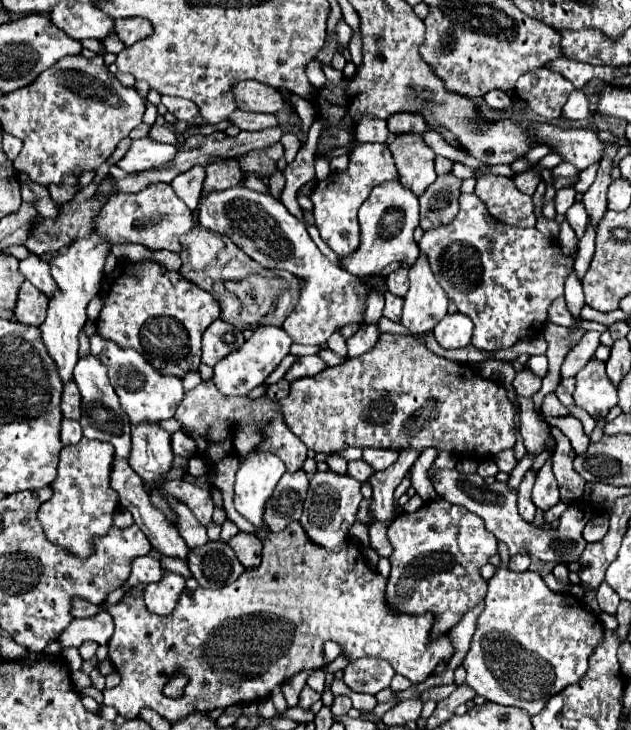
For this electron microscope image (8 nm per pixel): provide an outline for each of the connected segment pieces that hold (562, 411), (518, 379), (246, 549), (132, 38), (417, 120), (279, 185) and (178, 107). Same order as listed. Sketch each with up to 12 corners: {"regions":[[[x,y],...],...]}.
{"regions":[[[543,399],[541,409],[549,417],[567,417],[569,409],[559,399]],[[529,367],[515,375],[513,389],[533,397],[541,389],[541,379]],[[237,533],[229,539],[243,567],[261,563],[263,543],[257,535]],[[143,17],[117,19],[117,37],[125,45],[147,39],[153,25]],[[397,113],[387,119],[391,133],[425,133],[421,115]],[[275,171],[269,179],[269,191],[279,199],[285,189],[285,177]],[[163,95],[161,103],[177,119],[193,119],[197,105],[183,97]]]}

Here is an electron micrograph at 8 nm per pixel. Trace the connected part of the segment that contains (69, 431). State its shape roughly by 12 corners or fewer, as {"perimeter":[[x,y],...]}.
{"perimeter":[[63,419],[63,445],[77,445],[83,437],[79,421]]}

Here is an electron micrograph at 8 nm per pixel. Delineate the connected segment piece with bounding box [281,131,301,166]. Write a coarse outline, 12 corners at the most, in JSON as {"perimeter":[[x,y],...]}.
{"perimeter":[[295,133],[281,137],[286,166],[297,155],[301,143]]}

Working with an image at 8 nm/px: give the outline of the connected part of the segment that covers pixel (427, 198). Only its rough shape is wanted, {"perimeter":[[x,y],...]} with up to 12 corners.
{"perimeter":[[439,175],[419,197],[421,229],[451,223],[461,179]]}

